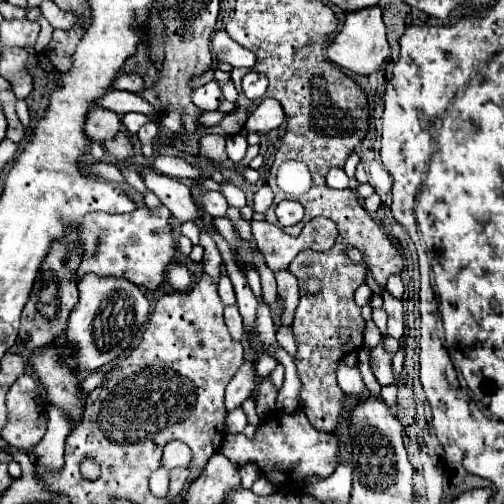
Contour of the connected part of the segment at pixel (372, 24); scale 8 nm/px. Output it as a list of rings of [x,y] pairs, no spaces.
[[[380,7],[362,9],[356,13],[348,13],[342,31],[336,35],[336,39],[330,45],[328,59],[342,69],[348,69],[356,75],[372,75],[378,73],[384,65],[384,61],[390,57],[390,45],[386,41],[386,27],[382,23],[382,11]]]

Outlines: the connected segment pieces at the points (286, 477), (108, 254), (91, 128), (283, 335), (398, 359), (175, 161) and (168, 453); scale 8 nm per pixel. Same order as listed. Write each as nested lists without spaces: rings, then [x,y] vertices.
[[[278,411],[270,413],[268,417],[262,419],[260,427],[256,429],[254,439],[248,439],[242,433],[226,435],[220,451],[236,467],[254,461],[262,469],[262,473],[278,489],[284,489],[284,491],[300,491],[304,485],[304,479],[312,475],[330,477],[338,465],[336,463],[338,461],[338,437],[332,433],[314,429],[302,411],[296,411],[294,415],[286,415]]]
[[[138,207],[126,215],[108,215],[108,213],[90,213],[84,215],[84,221],[78,227],[82,239],[84,257],[78,267],[78,279],[86,273],[94,275],[112,275],[112,277],[130,279],[132,283],[154,291],[166,279],[166,267],[177,260],[178,252],[172,225],[168,223],[170,211],[166,207],[148,209]]]
[[[96,107],[94,111],[90,111],[90,115],[86,115],[86,135],[92,141],[108,141],[112,139],[118,131],[122,129],[120,117],[114,111],[108,111],[104,107]]]
[[[276,327],[276,341],[282,349],[286,349],[290,355],[296,353],[296,343],[292,337],[292,329],[290,327]]]
[[[399,347],[397,353],[394,354],[392,358],[392,368],[394,373],[394,385],[399,385],[399,377],[403,370],[403,362],[404,362],[404,353],[402,352],[402,347]]]
[[[156,157],[154,165],[152,165],[158,173],[164,173],[168,177],[176,177],[176,179],[192,179],[198,181],[202,177],[202,171],[198,167],[192,167],[188,161],[180,159],[180,157]]]
[[[170,441],[164,447],[162,467],[156,473],[168,473],[172,467],[188,467],[192,459],[192,451],[182,441]]]

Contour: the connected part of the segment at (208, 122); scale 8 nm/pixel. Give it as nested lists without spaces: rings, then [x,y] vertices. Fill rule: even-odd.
[[[202,111],[202,115],[198,117],[198,121],[202,125],[206,125],[206,127],[212,127],[212,125],[220,123],[222,117],[224,117],[224,113],[220,113],[220,111]]]

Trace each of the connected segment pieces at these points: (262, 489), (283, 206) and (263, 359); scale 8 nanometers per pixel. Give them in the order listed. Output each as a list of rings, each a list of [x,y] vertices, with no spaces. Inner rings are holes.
[[[260,477],[260,479],[252,485],[252,491],[254,491],[256,495],[270,495],[270,493],[274,493],[276,489],[274,489],[274,485],[272,485],[266,477]]]
[[[282,201],[276,207],[276,215],[282,225],[296,225],[304,217],[304,207],[298,201]]]
[[[264,353],[256,361],[256,373],[258,373],[258,377],[268,377],[274,371],[274,367],[276,367],[276,361],[272,357],[264,355]]]

